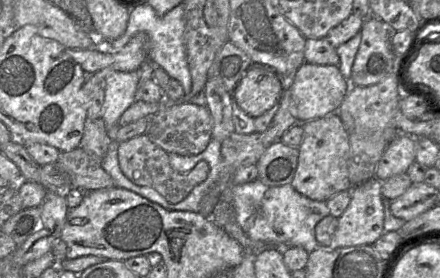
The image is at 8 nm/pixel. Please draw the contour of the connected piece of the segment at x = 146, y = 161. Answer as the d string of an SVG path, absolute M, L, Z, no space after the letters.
M146 133L118 144L118 162L122 173L138 186L158 191L169 203L181 202L191 190L203 182L208 175L207 162L200 161L188 173L178 173L170 165L169 154L157 146Z

